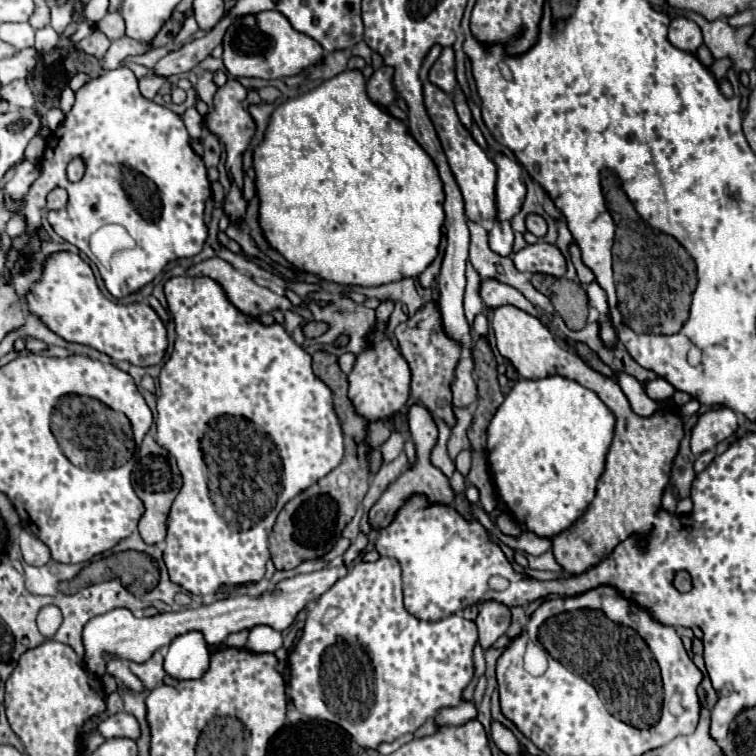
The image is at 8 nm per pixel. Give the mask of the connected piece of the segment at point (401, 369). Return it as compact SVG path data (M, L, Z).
M383 301L377 307L377 323L371 329L371 333L367 335L369 345L355 357L355 365L353 365L351 373L347 375L347 381L349 381L347 397L351 397L351 403L355 405L355 413L359 413L359 417L367 417L367 423L393 417L395 413L403 411L405 403L409 401L411 369L405 361L405 357L395 347L393 339L387 337L387 333L385 333L391 311L393 311L391 301Z

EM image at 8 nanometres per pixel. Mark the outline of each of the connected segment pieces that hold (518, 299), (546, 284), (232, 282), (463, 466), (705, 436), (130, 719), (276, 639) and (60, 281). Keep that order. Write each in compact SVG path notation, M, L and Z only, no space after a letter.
M481 279L481 289L479 289L479 295L483 299L483 303L491 309L497 309L501 305L515 305L535 317L541 317L535 309L533 303L529 303L517 289L513 289L511 285L505 285L501 281L495 281L495 279Z
M533 275L533 285L539 289L543 295L547 295L561 319L569 329L583 329L587 323L587 313L589 313L589 301L585 287L577 281L569 281L565 277L555 279L551 275Z
M219 257L197 263L197 273L217 281L223 287L231 305L245 315L257 317L261 311L269 313L273 309L293 309L287 297L281 297L271 289L257 285L253 279L241 275L237 269L233 269L227 261Z
M461 451L461 453L457 455L457 459L455 459L455 465L457 465L457 471L459 471L463 477L467 477L469 467L471 467L471 451Z
M711 409L707 413L703 413L697 421L697 425L693 427L693 435L691 435L691 451L695 455L701 455L703 451L713 449L717 443L725 441L727 437L731 437L737 431L737 415L727 409Z
M115 713L109 715L105 721L101 721L95 731L105 737L105 739L113 739L113 737L127 737L127 739L137 739L139 737L139 725L137 719L129 713Z
M267 625L253 627L247 641L247 647L255 653L273 653L281 645L283 645L283 635L275 629L269 629Z
M57 251L45 259L41 281L27 291L25 307L61 339L89 345L115 361L149 367L157 365L167 351L167 329L159 315L147 303L119 305L109 301L97 287L93 271L77 253Z

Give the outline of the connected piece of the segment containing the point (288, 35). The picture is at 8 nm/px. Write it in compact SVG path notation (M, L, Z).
M261 11L257 15L243 15L233 23L231 33L223 39L223 63L235 77L261 77L279 79L301 73L323 57L323 47L291 27L287 17L279 11Z

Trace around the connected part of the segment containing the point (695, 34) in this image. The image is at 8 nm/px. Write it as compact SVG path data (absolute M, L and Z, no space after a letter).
M677 17L677 19L671 21L667 39L673 47L677 47L681 51L689 51L689 53L695 53L703 43L701 29L685 17Z

